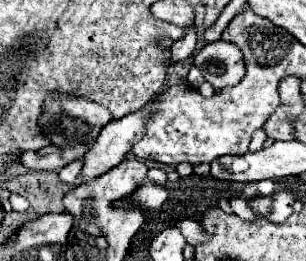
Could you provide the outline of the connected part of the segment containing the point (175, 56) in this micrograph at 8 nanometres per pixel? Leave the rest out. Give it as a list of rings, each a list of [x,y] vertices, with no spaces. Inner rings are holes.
[[[188,28],[186,36],[184,36],[182,40],[176,40],[174,46],[172,46],[172,50],[170,50],[170,54],[172,54],[172,56],[170,56],[171,63],[176,64],[176,62],[186,60],[188,56],[192,56],[192,52],[194,52],[194,48],[196,48],[196,40],[198,40],[196,28]]]

